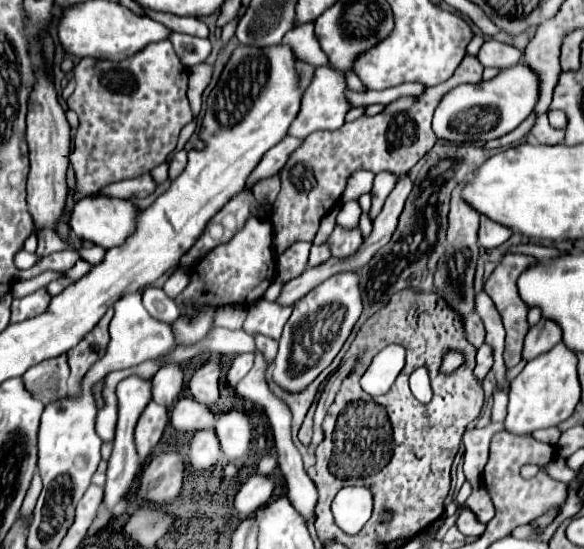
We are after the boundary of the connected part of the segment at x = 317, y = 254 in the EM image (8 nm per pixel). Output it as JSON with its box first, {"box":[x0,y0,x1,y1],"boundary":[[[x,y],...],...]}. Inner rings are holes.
{"box":[308,245,330,267],"boundary":[[[320,245],[320,247],[312,247],[312,251],[310,251],[310,261],[308,261],[308,265],[310,267],[316,267],[316,265],[320,265],[320,263],[324,263],[324,261],[328,261],[330,259],[330,245]]]}

